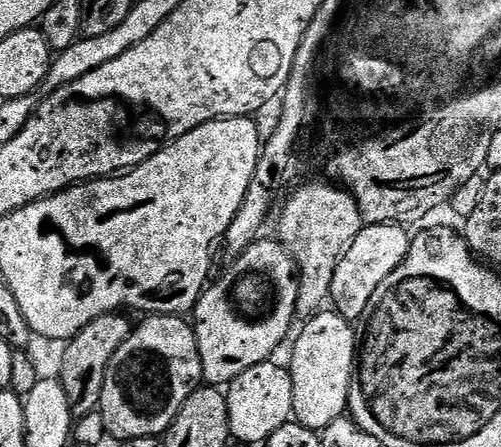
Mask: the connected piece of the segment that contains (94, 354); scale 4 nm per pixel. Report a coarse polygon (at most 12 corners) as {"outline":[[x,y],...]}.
{"outline":[[121,312],[69,339],[59,381],[74,419],[100,407],[111,356],[131,333]]}

